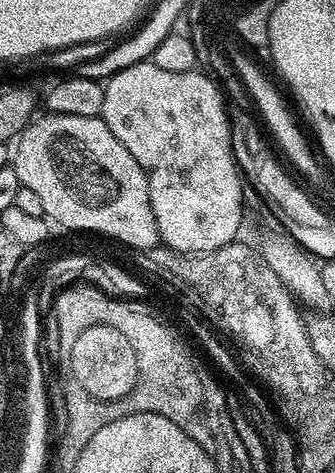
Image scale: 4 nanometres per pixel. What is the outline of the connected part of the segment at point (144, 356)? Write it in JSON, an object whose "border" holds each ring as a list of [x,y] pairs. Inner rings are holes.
{"border":[[[85,284],[61,290],[53,303],[53,314],[57,317],[55,330],[65,330],[65,338],[73,338],[73,322],[81,326],[81,318],[105,318],[105,325],[108,322],[117,322],[119,332],[133,343],[138,360],[138,378],[133,390],[114,402],[97,406],[97,402],[89,402],[89,398],[85,398],[85,394],[81,394],[81,390],[77,390],[73,382],[59,382],[59,392],[65,397],[63,433],[68,437],[65,456],[77,455],[77,450],[83,452],[83,448],[87,448],[87,440],[91,440],[91,436],[95,436],[99,428],[132,414],[163,416],[171,420],[171,424],[183,428],[183,432],[187,432],[187,436],[191,436],[195,444],[205,450],[210,448],[209,434],[202,429],[201,421],[197,418],[200,387],[190,367],[190,361],[187,360],[183,348],[175,342],[175,338],[170,337],[165,329],[157,327],[148,315],[144,315],[141,304],[128,298],[105,294],[104,291]],[[69,318],[73,318],[73,322],[69,322]]]}

